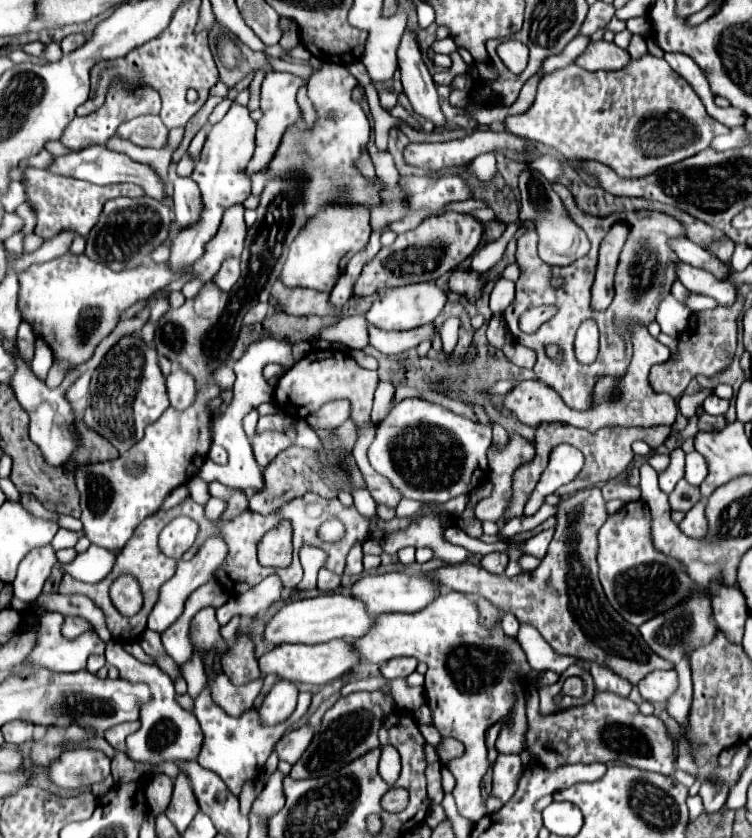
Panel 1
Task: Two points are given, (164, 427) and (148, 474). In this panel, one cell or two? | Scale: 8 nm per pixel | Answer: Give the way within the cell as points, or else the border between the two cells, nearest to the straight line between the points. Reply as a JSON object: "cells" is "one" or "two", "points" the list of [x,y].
{"cells":"one","points":[[159,452]]}

